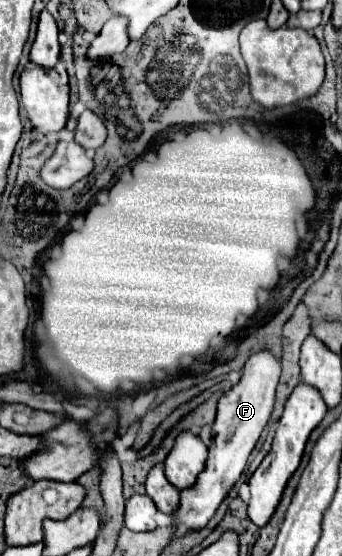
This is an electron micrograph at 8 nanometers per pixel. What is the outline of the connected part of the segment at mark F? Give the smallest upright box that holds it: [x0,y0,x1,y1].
[175,351,281,539]

